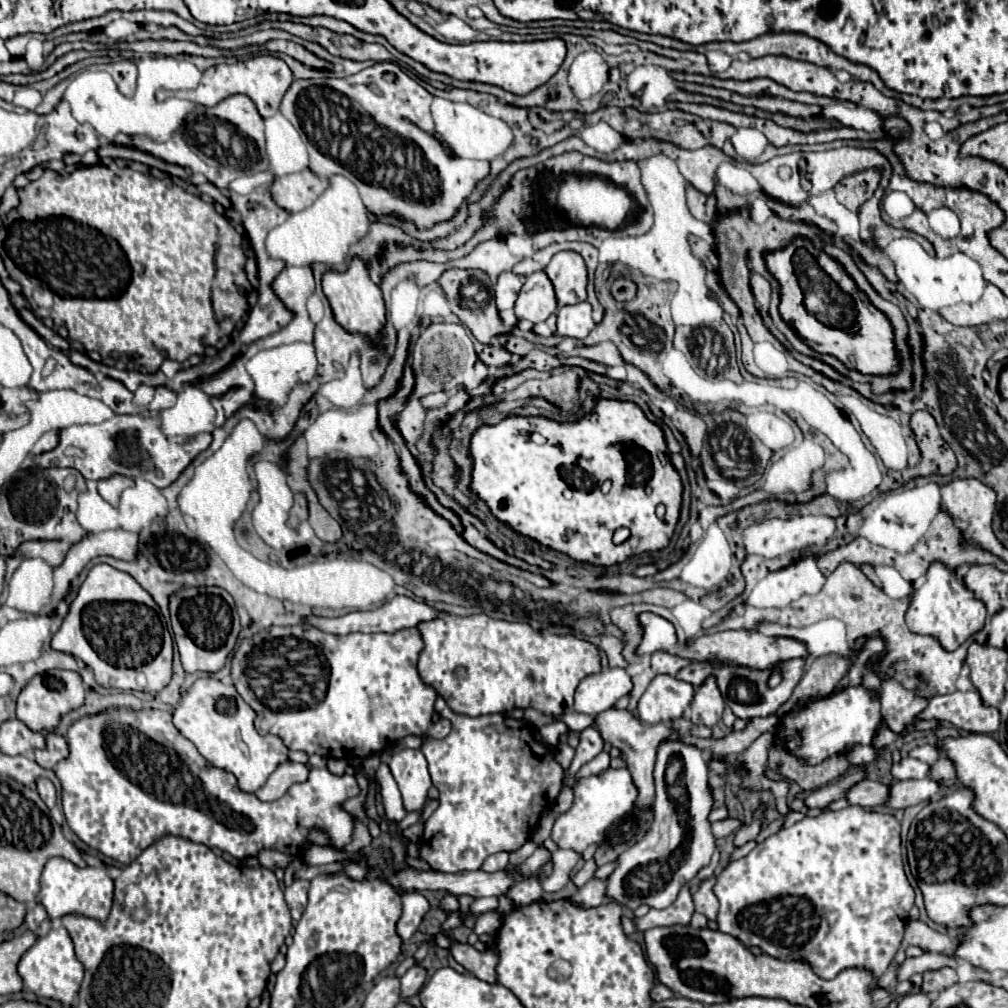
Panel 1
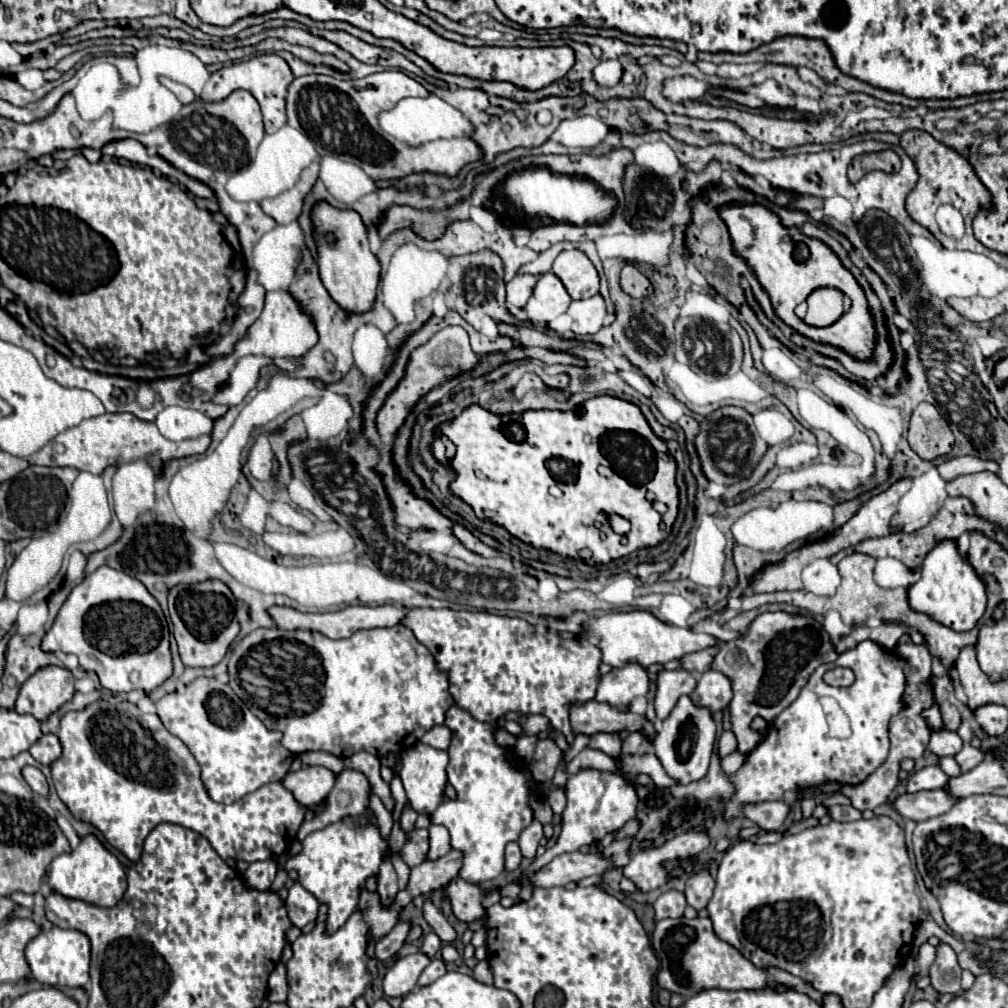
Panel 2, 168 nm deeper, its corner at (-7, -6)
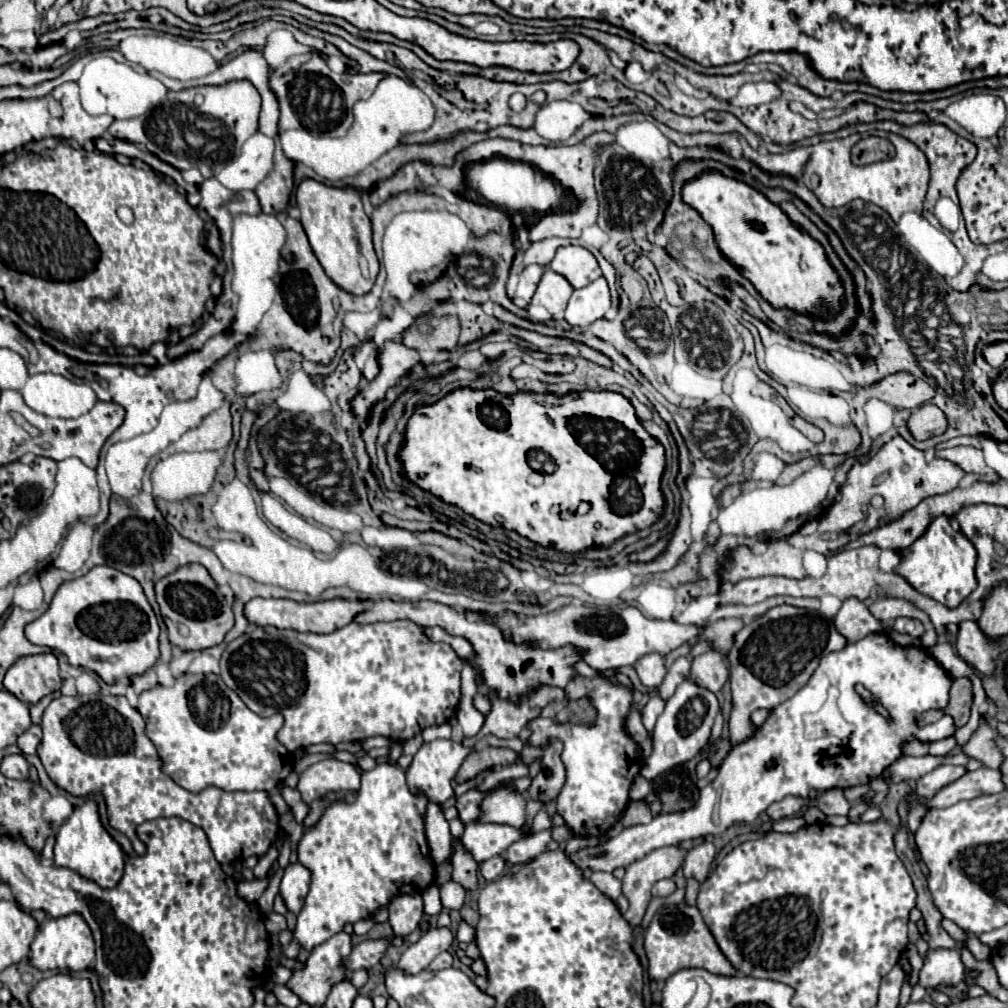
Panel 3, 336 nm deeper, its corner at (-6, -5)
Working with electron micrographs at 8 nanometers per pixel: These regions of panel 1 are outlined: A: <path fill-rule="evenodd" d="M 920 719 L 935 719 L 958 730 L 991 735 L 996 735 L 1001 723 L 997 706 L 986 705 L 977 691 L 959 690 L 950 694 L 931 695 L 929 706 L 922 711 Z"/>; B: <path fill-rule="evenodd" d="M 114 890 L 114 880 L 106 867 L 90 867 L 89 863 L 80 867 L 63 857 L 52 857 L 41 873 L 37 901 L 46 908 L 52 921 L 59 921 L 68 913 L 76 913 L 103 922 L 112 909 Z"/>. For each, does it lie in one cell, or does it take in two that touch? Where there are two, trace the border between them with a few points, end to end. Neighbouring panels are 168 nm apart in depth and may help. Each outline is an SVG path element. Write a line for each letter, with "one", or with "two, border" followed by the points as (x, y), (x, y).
A: one
B: one

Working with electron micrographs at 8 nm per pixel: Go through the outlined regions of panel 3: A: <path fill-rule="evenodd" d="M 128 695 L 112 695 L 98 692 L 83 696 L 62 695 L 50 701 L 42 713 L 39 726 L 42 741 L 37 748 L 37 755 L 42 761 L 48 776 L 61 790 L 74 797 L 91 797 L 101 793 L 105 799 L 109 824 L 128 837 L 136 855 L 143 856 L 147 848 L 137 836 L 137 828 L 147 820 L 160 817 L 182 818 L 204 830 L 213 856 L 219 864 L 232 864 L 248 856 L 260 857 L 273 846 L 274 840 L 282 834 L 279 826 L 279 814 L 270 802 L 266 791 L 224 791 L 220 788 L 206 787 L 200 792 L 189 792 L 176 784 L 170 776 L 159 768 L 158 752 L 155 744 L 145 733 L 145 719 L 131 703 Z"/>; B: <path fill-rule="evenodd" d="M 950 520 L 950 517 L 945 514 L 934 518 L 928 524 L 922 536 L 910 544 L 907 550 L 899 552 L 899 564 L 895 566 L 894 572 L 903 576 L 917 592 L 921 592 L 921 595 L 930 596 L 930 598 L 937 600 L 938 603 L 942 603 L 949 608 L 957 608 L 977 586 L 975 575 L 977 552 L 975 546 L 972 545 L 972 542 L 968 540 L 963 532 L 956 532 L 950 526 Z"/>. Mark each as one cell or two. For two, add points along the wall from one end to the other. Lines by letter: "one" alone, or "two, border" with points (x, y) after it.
A: one
B: one

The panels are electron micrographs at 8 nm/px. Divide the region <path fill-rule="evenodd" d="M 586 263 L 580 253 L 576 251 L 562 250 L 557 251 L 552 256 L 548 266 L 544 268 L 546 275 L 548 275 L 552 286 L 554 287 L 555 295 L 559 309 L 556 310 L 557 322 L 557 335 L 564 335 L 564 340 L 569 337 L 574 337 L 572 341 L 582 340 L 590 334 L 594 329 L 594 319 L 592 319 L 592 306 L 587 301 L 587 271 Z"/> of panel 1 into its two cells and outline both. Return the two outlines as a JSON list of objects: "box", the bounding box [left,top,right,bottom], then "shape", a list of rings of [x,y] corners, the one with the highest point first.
[{"box":[544,251,587,307],"shape":[[[557,251],[544,268],[554,287],[559,307],[587,301],[586,263],[576,251]]]},{"box":[556,301,594,341],"shape":[[[589,301],[566,304],[556,310],[557,335],[564,335],[564,340],[574,337],[572,341],[582,340],[594,329],[592,306]]]}]

